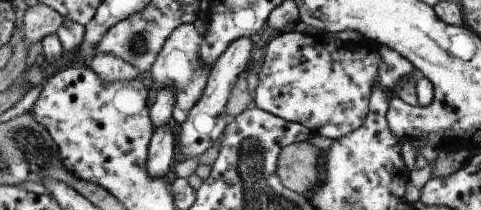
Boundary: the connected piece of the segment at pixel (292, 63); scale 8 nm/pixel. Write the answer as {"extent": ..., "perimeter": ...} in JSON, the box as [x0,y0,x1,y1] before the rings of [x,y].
{"extent":[255,28,382,140],"perimeter":[[[296,28],[282,31],[266,47],[264,63],[258,75],[255,89],[255,105],[266,113],[281,117],[286,121],[305,125],[312,135],[323,135],[337,140],[358,129],[369,110],[369,99],[379,79],[382,58],[380,45],[372,40],[343,42],[324,34],[308,34]]]}

